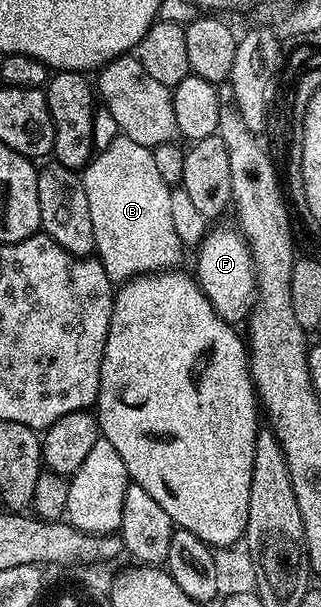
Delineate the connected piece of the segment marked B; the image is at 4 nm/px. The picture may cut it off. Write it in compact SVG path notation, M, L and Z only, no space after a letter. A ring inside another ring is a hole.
M117 134L115 138L95 152L92 162L83 168L82 178L94 227L95 258L106 269L106 277L110 277L112 284L123 285L137 275L150 275L154 271L175 268L179 264L176 262L186 254L186 248L179 240L174 229L173 214L170 213L173 188L162 181L162 176L158 174L152 148L138 145L138 141L130 141L130 137L125 135Z

